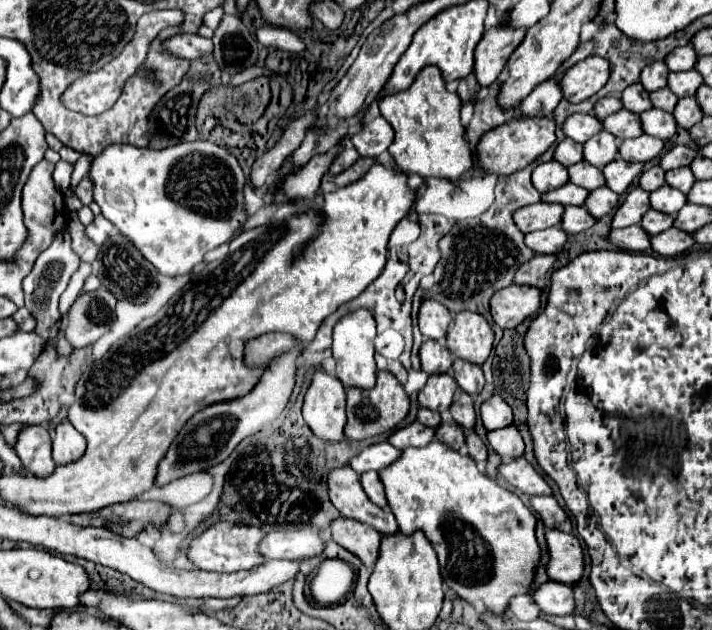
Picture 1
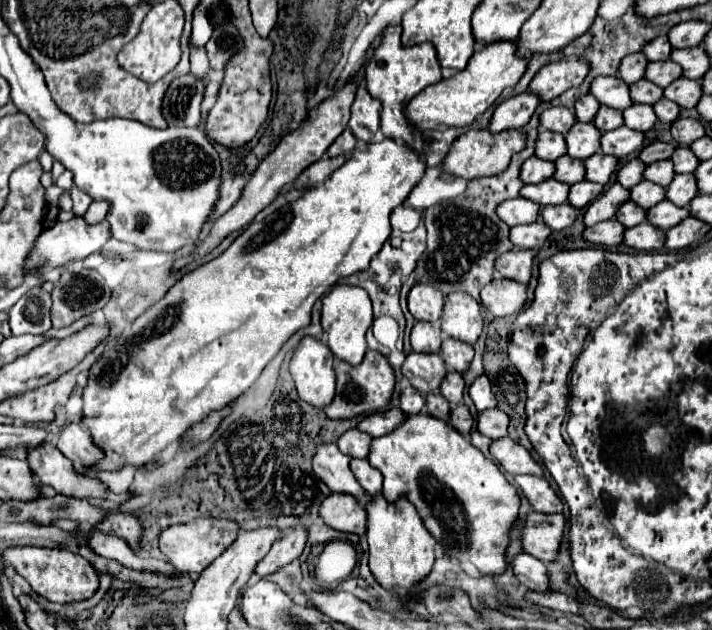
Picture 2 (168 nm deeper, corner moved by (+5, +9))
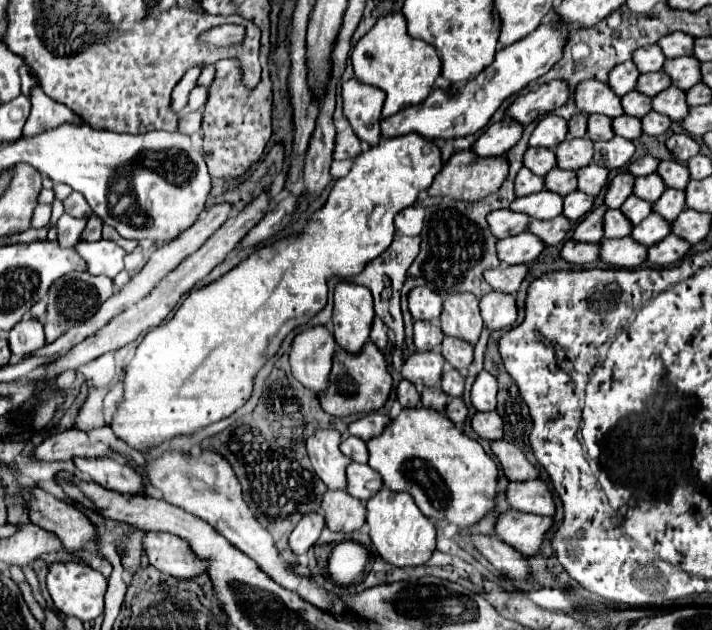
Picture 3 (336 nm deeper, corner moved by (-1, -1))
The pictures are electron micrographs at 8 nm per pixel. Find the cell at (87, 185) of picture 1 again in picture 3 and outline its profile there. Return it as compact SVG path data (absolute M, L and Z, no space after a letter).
M63 214L56 224L59 246L61 248L71 248L79 240L81 230L85 228L85 222L87 222L87 218L73 218L69 214Z

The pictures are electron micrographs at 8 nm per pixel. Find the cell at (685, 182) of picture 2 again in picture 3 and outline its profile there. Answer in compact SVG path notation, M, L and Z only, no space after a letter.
M665 190L663 196L653 202L653 212L659 214L663 220L673 222L677 214L685 208L685 192L683 190Z

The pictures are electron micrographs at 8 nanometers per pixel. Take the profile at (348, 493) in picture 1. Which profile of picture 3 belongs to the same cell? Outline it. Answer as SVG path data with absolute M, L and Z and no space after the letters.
M317 430L307 440L307 454L315 474L333 490L345 490L345 466L351 462L341 454L339 442L341 432L337 430Z

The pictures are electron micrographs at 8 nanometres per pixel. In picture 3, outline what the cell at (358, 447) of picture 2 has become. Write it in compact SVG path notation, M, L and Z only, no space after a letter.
M349 436L341 442L341 452L355 460L355 462L367 462L367 444L361 440L361 438L355 438L355 436Z

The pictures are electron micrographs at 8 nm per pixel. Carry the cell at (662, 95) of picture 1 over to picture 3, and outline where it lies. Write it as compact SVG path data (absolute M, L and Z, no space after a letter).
M631 90L629 94L625 94L621 98L621 106L623 106L623 112L627 116L643 118L651 110L651 98L645 94L639 94L637 90Z

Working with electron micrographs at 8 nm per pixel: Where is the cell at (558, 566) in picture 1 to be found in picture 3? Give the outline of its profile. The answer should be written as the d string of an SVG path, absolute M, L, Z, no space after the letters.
M507 510L497 516L495 534L519 550L523 556L531 556L539 550L545 532L551 528L553 520L549 516L525 514L517 510Z

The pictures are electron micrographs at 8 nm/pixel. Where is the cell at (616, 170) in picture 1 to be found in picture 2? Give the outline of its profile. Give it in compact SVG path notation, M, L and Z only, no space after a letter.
M597 152L595 156L585 160L585 168L587 168L585 178L591 182L597 182L597 184L607 184L613 170L617 168L617 162L619 160L615 156L607 156L603 152Z

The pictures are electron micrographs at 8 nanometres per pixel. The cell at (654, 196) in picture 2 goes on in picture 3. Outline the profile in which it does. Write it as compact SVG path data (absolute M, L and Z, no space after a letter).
M629 196L629 198L621 204L619 210L623 212L623 216L625 216L633 226L637 226L637 224L639 224L643 218L647 218L647 214L651 212L651 204L645 202L645 200L641 200L641 198L637 198L637 196Z

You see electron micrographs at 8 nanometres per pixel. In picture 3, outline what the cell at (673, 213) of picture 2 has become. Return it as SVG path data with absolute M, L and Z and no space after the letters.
M649 214L641 224L633 226L631 238L643 246L651 246L669 234L669 222L661 222L655 214Z

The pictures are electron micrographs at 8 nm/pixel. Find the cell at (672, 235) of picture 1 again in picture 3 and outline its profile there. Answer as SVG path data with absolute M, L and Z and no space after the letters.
M629 236L625 238L603 238L599 244L599 260L615 268L639 268L645 264L645 246L637 246Z

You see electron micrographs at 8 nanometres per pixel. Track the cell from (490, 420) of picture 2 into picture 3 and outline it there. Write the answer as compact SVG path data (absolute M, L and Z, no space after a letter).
M475 412L471 416L471 428L489 442L503 436L503 422L497 412Z

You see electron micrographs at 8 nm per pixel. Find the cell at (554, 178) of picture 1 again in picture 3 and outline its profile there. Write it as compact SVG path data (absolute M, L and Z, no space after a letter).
M521 168L517 172L517 178L515 178L515 194L517 196L527 196L527 194L533 194L533 192L541 192L545 186L543 186L543 178L541 176L535 176L531 170L525 170Z

